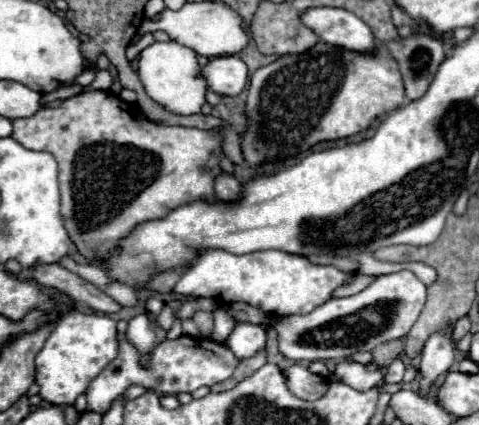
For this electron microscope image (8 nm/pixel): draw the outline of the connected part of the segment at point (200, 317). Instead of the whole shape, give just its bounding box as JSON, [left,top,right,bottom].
[193,312,213,338]

